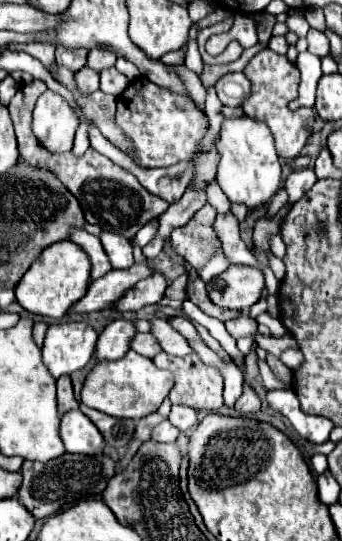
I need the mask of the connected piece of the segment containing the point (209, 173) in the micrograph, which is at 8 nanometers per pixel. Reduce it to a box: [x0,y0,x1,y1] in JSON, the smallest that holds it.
[189,138,219,190]

